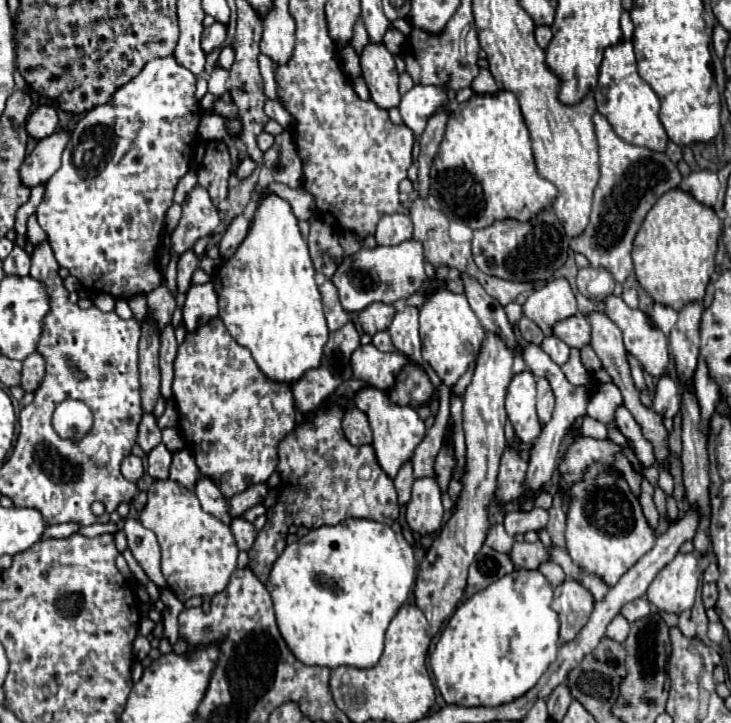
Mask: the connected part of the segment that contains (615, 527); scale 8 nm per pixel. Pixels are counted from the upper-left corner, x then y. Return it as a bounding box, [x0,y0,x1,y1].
[567,468,655,588]

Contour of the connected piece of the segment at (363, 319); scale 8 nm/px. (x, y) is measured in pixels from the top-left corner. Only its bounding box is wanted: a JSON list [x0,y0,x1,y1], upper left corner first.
[359,302,395,336]

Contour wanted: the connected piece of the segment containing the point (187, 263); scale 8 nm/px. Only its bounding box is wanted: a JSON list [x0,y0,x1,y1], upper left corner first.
[177,250,199,294]

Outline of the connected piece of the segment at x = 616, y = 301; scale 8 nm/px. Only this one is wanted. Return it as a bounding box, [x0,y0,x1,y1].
[603,296,669,378]

